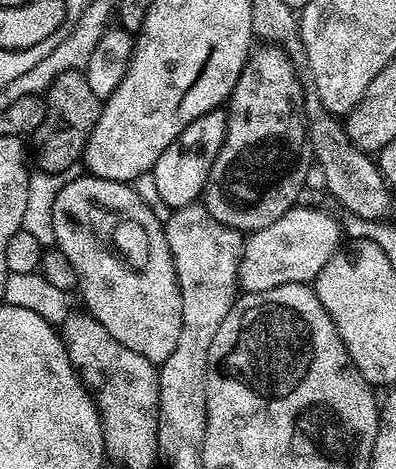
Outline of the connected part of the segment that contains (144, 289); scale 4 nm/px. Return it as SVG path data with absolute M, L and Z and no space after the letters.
M85 177L66 180L52 205L52 228L57 249L62 250L64 256L68 256L68 264L76 268L76 290L82 293L85 313L104 324L108 336L120 340L124 348L132 348L132 352L140 352L140 356L149 362L161 364L172 356L182 327L180 288L163 219L158 219L150 211L149 204L133 190L133 185Z

